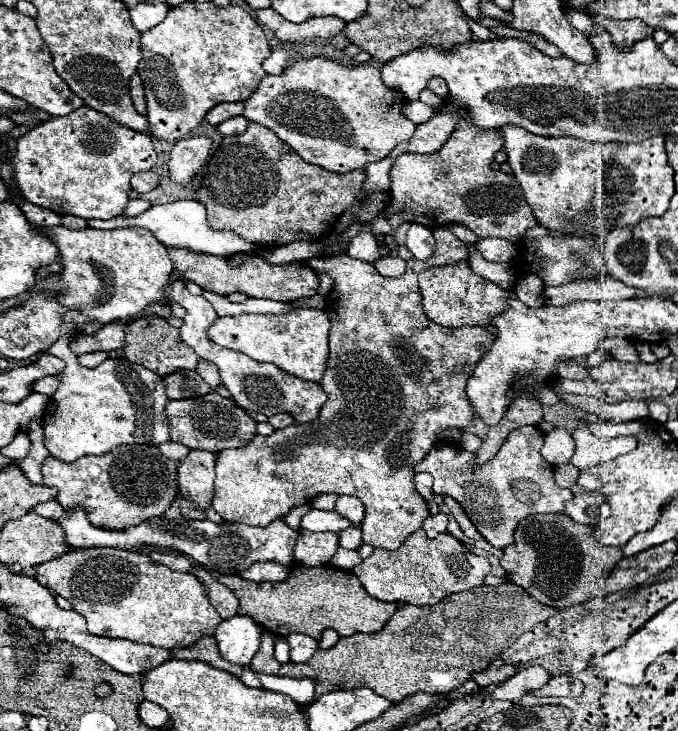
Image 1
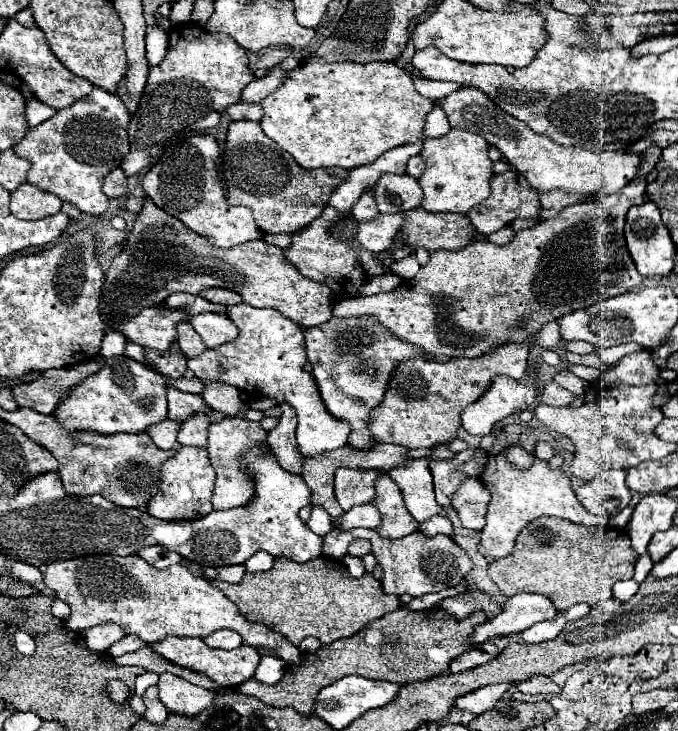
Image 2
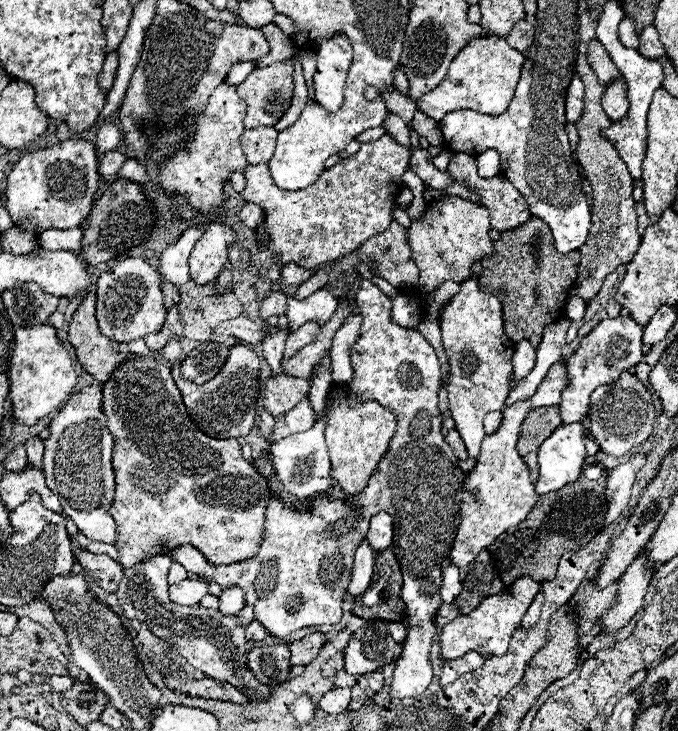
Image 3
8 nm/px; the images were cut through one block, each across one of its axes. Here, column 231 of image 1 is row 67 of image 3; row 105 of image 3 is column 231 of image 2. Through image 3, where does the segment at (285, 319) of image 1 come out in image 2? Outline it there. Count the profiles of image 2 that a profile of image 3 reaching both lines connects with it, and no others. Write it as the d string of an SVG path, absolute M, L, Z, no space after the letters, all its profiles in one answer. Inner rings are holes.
M204 312L204 314L194 316L190 322L208 348L216 348L220 344L232 342L238 336L236 324L226 314Z

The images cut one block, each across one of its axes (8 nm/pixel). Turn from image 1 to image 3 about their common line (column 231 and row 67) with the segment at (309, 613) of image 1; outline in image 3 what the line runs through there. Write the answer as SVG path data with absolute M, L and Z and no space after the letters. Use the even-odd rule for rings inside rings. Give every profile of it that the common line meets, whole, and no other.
M588 12L586 18L580 14L580 42L578 42L578 56L576 56L576 74L584 82L584 112L582 118L576 122L576 128L580 132L580 144L576 150L576 160L584 170L586 180L592 184L592 228L590 236L580 248L580 264L578 264L578 278L570 290L570 296L582 296L586 302L590 302L602 288L604 278L614 272L620 264L628 264L632 256L636 254L640 246L640 236L638 236L638 226L636 226L636 212L634 212L634 198L632 198L632 176L626 168L626 164L620 160L618 152L614 146L600 136L602 128L608 128L612 120L608 120L606 112L600 108L600 100L604 94L604 88L592 68L588 66L586 52L588 52L588 42L596 38L596 22L590 20Z

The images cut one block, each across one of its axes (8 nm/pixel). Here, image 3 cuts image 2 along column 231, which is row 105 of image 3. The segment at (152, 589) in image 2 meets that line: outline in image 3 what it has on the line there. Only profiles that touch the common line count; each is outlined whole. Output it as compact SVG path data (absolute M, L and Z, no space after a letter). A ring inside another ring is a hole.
M618 78L614 80L604 96L602 96L602 110L608 114L610 120L620 120L628 114L628 108L630 108L630 102L628 102L628 84L624 78Z

